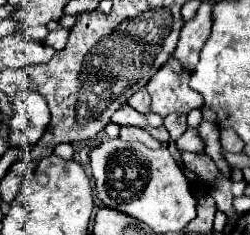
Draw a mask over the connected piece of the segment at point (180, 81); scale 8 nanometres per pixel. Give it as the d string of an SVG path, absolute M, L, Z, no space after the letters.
M177 59L169 61L153 75L145 85L151 95L151 111L165 117L169 113L189 113L191 109L203 107L201 93L189 87L189 71Z

